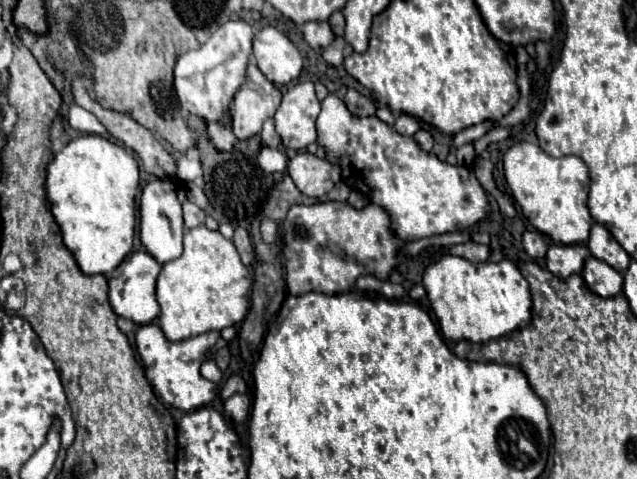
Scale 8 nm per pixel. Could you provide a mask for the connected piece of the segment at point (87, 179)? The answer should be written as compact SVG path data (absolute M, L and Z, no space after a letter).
M84 135L72 139L64 145L62 151L54 153L54 159L46 167L46 199L50 211L60 227L64 245L74 255L82 273L106 275L130 253L134 241L134 223L136 223L136 191L138 191L138 163L136 159L120 145L108 141L100 135Z

